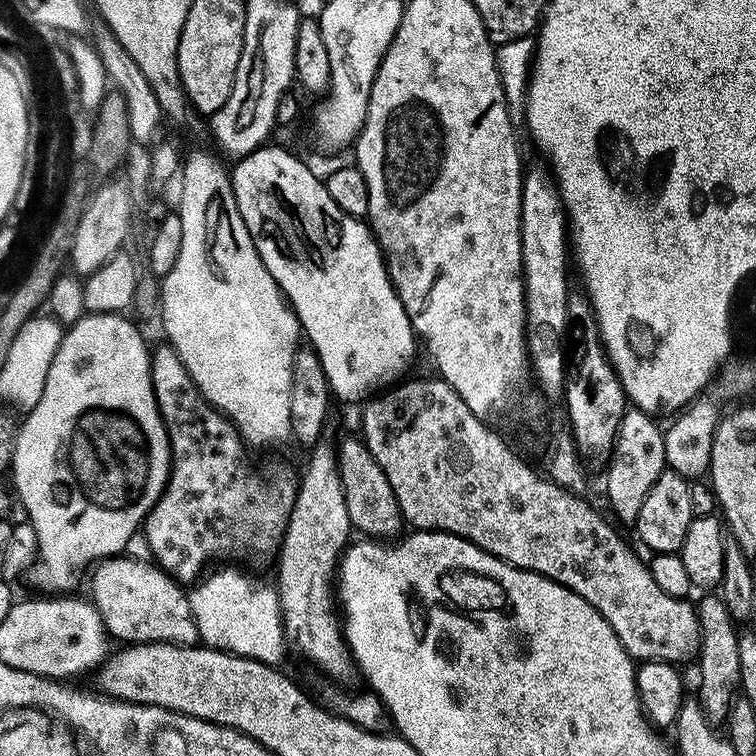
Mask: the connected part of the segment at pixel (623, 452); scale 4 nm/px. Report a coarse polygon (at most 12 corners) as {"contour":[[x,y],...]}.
{"contour":[[629,407],[604,492],[615,519],[635,525],[668,468],[665,429]]}

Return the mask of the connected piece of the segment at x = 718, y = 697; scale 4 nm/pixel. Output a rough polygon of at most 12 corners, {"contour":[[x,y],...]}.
{"contour":[[715,593],[697,601],[700,696],[720,726],[740,687],[736,622]]}

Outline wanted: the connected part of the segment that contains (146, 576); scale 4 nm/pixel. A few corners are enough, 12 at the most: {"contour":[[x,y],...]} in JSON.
{"contour":[[128,555],[93,569],[109,635],[195,645],[188,592]]}

